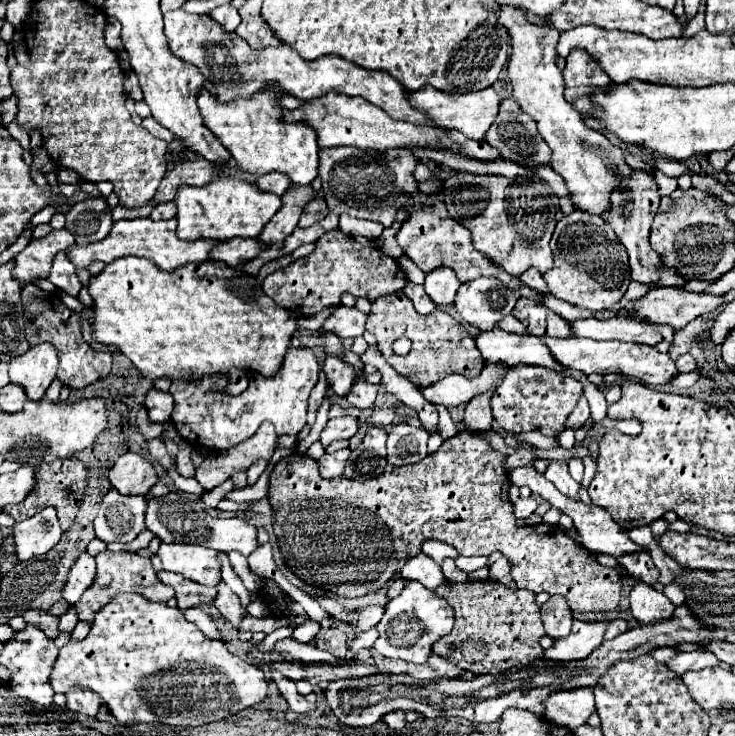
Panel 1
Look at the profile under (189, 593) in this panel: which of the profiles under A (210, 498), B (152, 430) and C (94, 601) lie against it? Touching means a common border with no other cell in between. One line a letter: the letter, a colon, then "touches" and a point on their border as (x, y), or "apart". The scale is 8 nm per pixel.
A: apart
B: apart
C: touches (166, 583)

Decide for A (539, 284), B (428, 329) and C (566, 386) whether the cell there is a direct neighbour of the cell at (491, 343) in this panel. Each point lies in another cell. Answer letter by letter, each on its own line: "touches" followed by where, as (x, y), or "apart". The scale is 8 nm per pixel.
A: apart
B: touches (479, 351)
C: touches (535, 365)

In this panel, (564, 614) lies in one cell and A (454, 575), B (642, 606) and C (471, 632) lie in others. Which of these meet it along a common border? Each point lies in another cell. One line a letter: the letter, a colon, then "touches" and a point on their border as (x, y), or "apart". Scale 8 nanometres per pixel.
A: apart
B: apart
C: touches (541, 620)

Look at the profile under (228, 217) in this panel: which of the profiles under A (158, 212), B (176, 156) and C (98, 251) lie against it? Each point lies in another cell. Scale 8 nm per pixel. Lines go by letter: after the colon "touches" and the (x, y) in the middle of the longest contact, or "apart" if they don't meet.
A: touches (176, 208)
B: touches (194, 185)
C: touches (190, 240)

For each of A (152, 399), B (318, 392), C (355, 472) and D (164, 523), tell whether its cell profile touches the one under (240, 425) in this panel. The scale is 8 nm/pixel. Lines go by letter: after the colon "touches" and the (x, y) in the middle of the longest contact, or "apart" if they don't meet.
A: touches (174, 404)
B: touches (315, 385)
C: apart
D: apart

